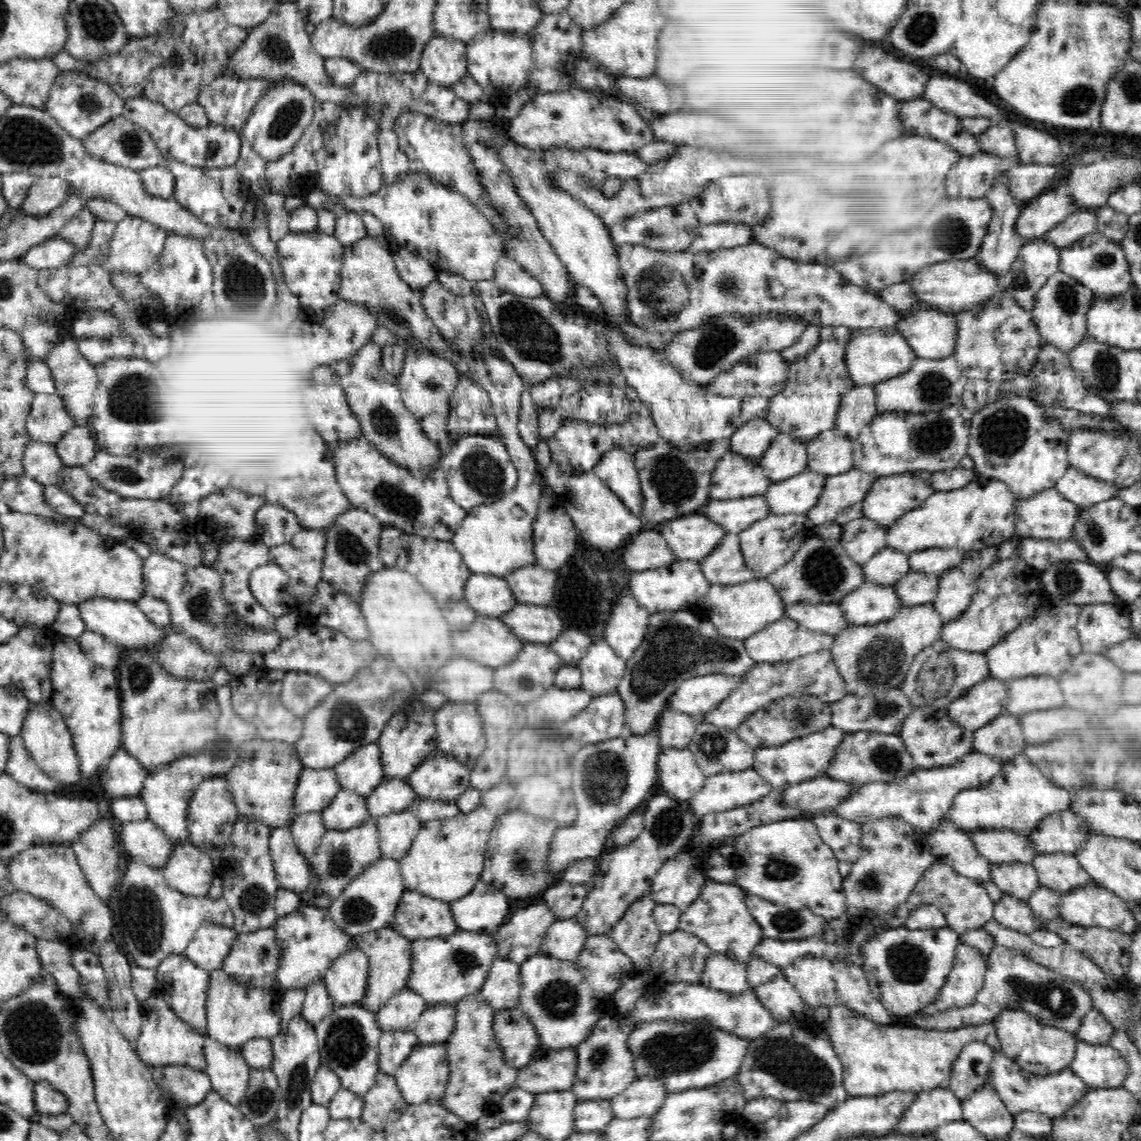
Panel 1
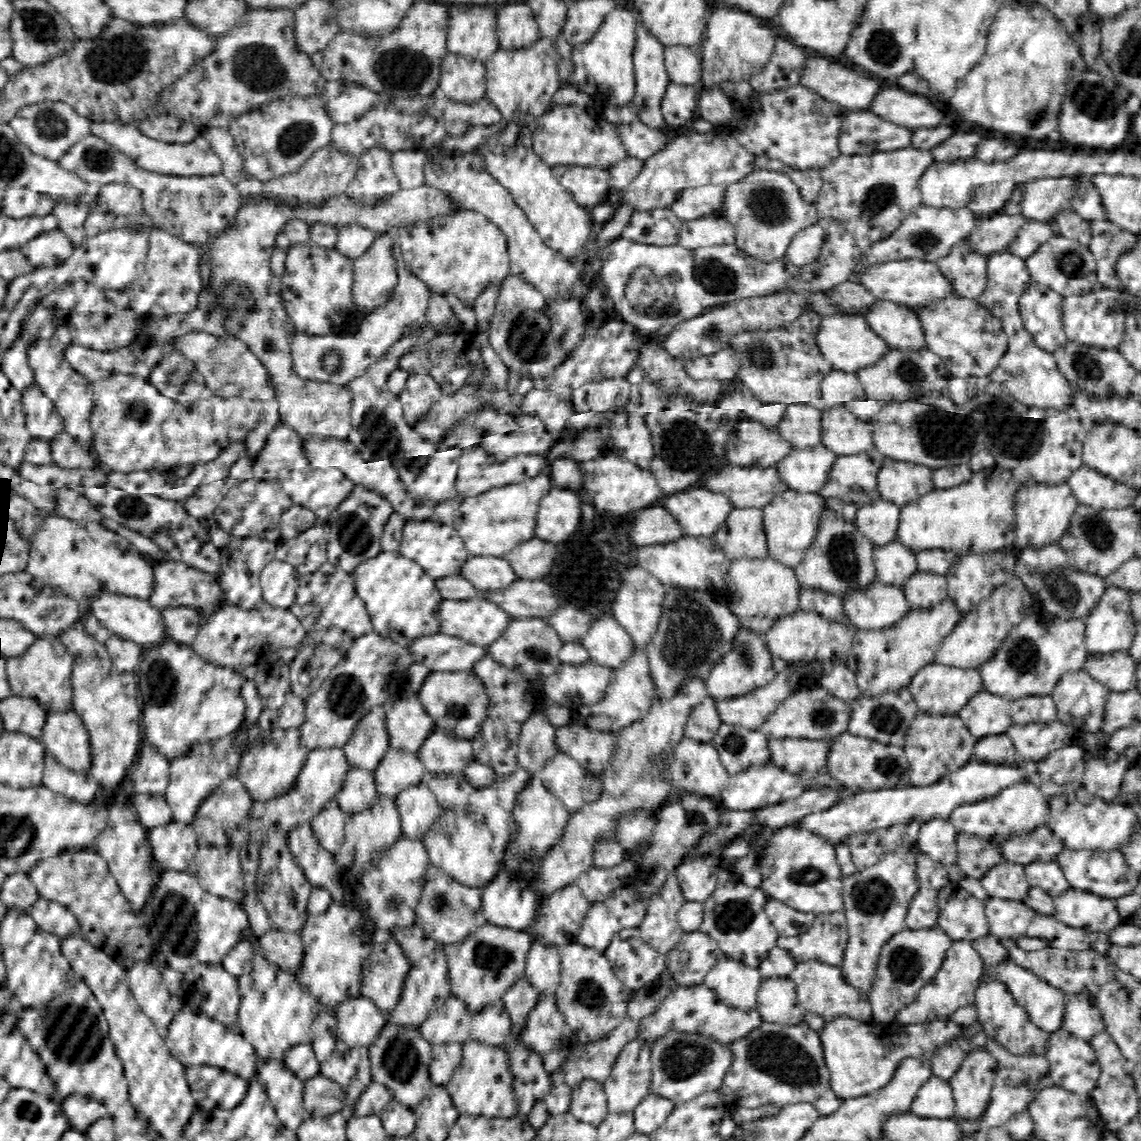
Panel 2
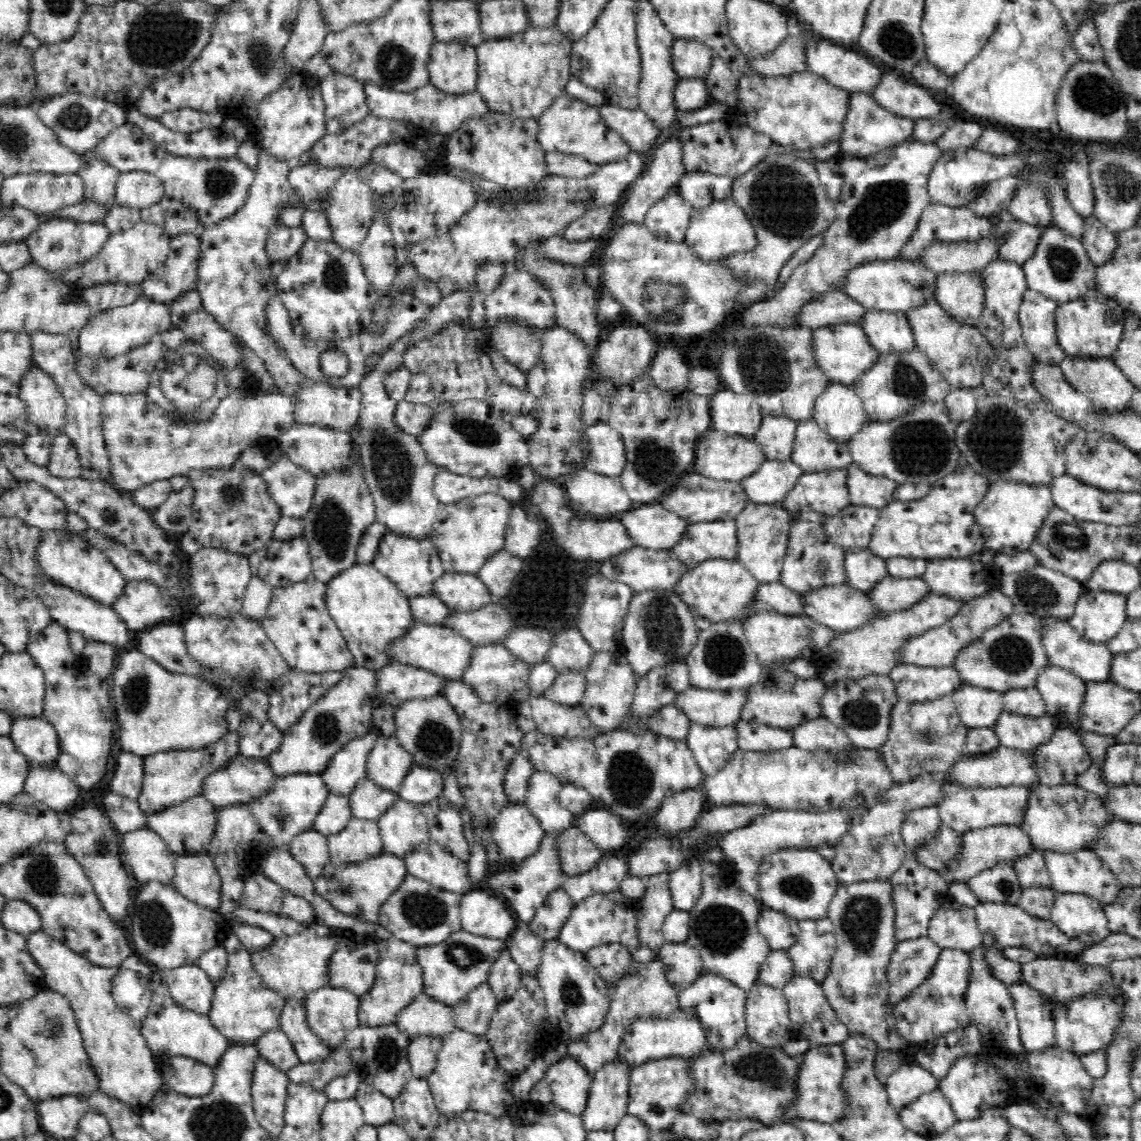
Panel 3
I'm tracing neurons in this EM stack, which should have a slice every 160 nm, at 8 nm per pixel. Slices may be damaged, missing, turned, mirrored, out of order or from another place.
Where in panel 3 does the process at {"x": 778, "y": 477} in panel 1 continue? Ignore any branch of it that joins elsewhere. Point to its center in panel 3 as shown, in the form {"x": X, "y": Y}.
{"x": 775, "y": 437}

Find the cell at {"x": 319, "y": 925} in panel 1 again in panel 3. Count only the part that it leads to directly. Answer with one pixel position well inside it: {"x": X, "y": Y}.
{"x": 294, "y": 966}

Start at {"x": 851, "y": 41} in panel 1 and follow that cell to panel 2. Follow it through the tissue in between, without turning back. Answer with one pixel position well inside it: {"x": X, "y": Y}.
{"x": 786, "y": 64}

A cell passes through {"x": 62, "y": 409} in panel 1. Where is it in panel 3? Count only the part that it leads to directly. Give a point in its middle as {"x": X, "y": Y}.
{"x": 46, "y": 405}

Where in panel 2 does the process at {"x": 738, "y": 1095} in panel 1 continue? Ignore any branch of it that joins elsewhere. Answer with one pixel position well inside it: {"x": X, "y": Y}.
{"x": 693, "y": 1127}

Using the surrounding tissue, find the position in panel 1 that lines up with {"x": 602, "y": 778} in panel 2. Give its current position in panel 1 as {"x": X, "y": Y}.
{"x": 578, "y": 796}

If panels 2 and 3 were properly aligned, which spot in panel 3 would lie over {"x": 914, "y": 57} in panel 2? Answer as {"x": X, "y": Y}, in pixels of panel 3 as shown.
{"x": 930, "y": 44}

